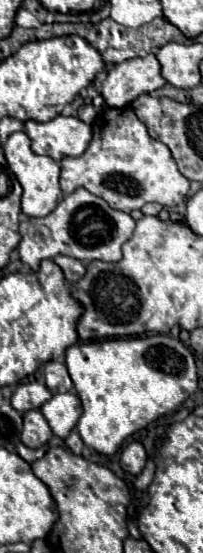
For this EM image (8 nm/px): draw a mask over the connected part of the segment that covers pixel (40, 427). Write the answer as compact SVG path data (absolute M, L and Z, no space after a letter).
M32 409L24 413L24 429L22 429L22 443L26 447L42 447L52 437L52 431L40 413L40 409Z

